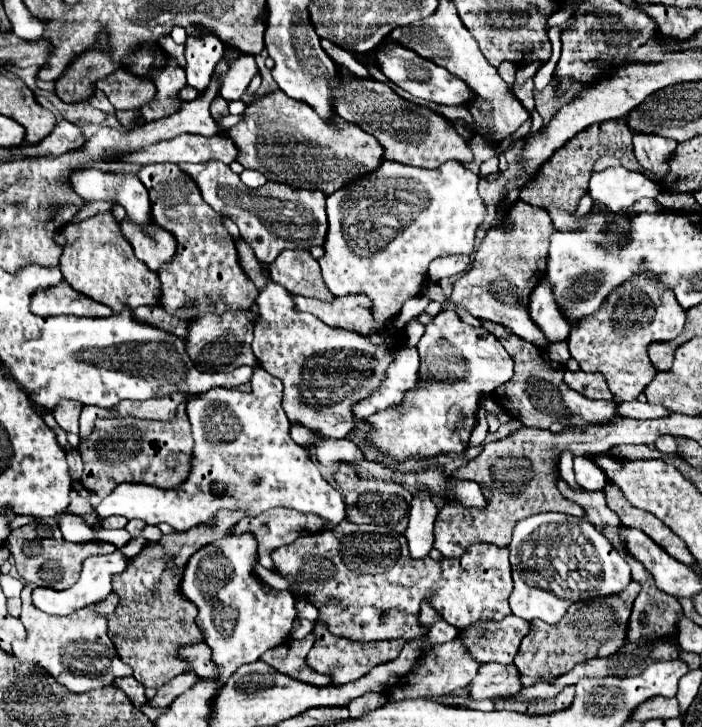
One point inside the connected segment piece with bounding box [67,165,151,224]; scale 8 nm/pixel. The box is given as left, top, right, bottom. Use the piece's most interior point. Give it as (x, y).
(91, 183)

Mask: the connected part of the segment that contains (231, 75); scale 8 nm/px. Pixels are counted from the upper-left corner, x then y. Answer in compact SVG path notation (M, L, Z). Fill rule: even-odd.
M241 54L241 58L237 58L237 62L233 62L233 66L229 66L225 74L221 74L219 94L229 102L239 100L243 90L249 86L251 78L255 76L255 72L257 72L257 64L253 56Z

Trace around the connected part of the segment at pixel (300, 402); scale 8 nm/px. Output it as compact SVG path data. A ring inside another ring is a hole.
M269 280L267 286L259 292L257 306L261 310L261 318L255 326L253 354L261 368L283 382L283 410L291 424L301 424L307 430L317 430L317 434L325 434L327 438L345 438L345 434L353 430L355 420L351 414L351 404L367 398L381 384L383 372L393 360L391 350L371 344L367 336L329 328L319 322L319 318L295 310L289 292L283 286L277 286L273 280Z

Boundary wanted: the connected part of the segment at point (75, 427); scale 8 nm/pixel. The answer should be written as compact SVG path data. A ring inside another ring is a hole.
M65 400L65 402L61 402L61 406L55 408L53 416L63 430L77 434L79 432L79 412L81 412L81 408L83 408L81 402Z

